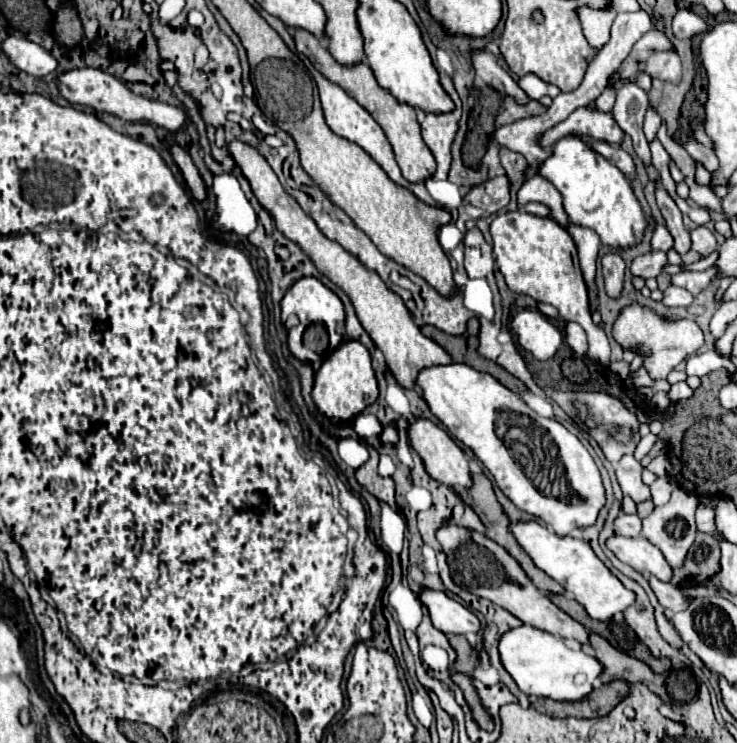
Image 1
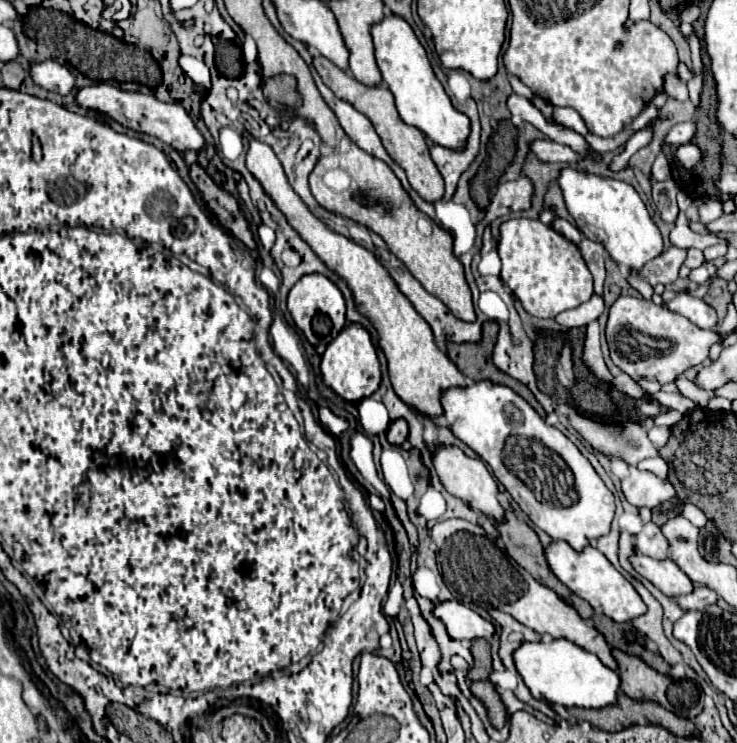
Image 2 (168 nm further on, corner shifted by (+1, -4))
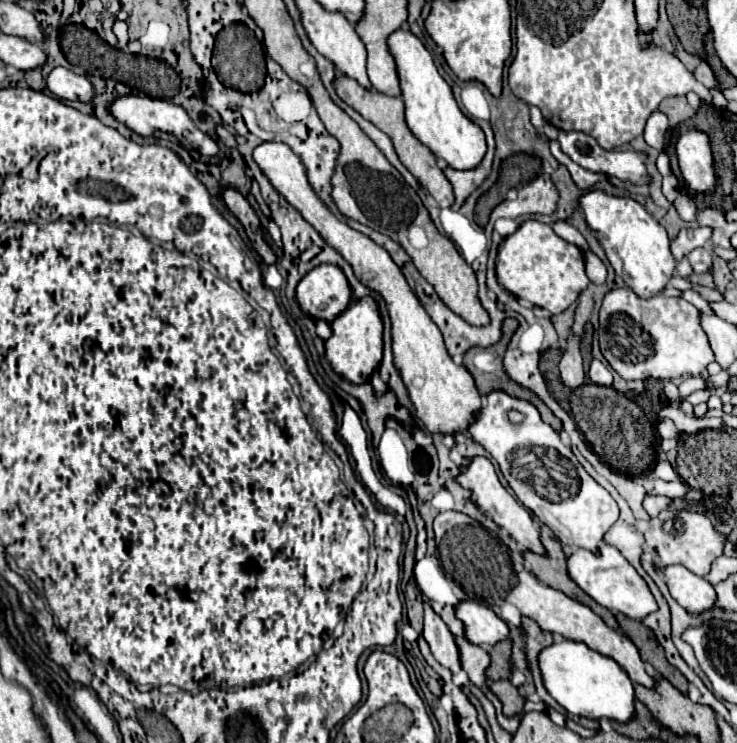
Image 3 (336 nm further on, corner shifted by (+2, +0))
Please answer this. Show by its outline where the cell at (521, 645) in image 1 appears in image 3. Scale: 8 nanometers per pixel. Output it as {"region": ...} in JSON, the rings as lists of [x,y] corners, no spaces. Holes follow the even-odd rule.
{"region":[[[574,640],[554,642],[540,650],[538,666],[544,688],[570,714],[592,720],[608,718],[616,722],[628,722],[634,716],[634,684],[612,658],[594,652],[586,644]]]}

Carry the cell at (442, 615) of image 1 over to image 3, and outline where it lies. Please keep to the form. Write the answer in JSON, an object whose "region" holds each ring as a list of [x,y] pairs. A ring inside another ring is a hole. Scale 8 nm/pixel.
{"region":[[[462,600],[456,606],[456,618],[464,624],[464,636],[486,650],[508,636],[508,626],[490,608],[472,600]]]}

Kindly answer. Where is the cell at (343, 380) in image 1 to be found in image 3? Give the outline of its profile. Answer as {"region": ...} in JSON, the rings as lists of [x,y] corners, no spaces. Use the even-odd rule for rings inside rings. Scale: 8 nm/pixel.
{"region":[[[372,298],[352,302],[334,322],[332,336],[326,340],[326,360],[332,370],[352,384],[364,384],[372,378],[382,362],[382,320]]]}

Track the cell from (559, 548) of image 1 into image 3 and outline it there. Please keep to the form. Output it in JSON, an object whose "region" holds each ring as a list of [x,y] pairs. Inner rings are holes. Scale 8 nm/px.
{"region":[[[606,544],[598,546],[598,554],[592,554],[584,548],[578,548],[576,552],[572,552],[566,558],[566,566],[568,566],[568,576],[598,604],[606,606],[610,612],[620,612],[628,618],[634,620],[642,620],[644,616],[648,616],[650,612],[654,612],[656,600],[650,594],[646,582],[638,576],[638,572],[624,560],[624,556]]]}

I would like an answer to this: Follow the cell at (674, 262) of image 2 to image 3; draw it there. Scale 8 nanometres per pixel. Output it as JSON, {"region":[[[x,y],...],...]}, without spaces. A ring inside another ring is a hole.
{"region":[[[698,226],[698,228],[682,228],[676,236],[676,240],[670,244],[674,260],[680,262],[690,250],[698,248],[698,246],[706,246],[710,240],[712,228],[708,226]]]}

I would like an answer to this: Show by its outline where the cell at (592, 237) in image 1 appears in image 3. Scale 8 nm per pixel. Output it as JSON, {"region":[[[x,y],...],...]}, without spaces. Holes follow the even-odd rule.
{"region":[[[592,360],[590,362],[590,370],[588,370],[588,376],[594,384],[602,384],[602,386],[612,386],[612,372],[600,362],[600,360]]]}

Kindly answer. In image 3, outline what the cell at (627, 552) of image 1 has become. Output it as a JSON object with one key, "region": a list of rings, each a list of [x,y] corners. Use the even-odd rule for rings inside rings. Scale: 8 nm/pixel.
{"region":[[[666,566],[658,570],[666,578],[666,586],[672,598],[688,612],[702,612],[714,606],[714,588],[704,578],[696,576],[684,566]]]}

